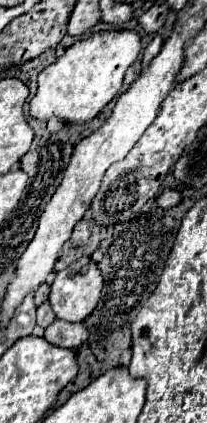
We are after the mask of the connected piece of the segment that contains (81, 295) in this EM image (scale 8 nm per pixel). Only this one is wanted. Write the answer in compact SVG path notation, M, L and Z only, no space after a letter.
M82 257L56 273L50 289L50 305L58 319L80 323L96 307L104 279L90 257Z

